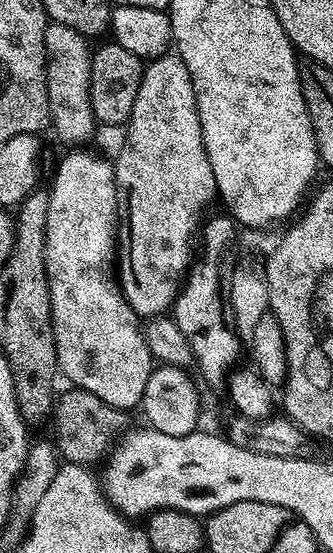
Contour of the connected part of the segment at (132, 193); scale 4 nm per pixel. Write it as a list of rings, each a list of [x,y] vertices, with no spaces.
[[[168,55],[148,60],[143,72],[143,82],[137,93],[137,103],[133,105],[129,120],[126,122],[127,138],[123,141],[123,146],[119,149],[119,158],[114,158],[115,167],[115,188],[118,189],[121,198],[121,208],[119,210],[119,219],[121,228],[118,230],[117,237],[120,242],[131,245],[131,250],[127,253],[127,265],[131,269],[119,269],[117,273],[118,280],[121,282],[121,288],[127,301],[135,308],[136,313],[143,319],[154,319],[160,315],[166,314],[174,306],[175,298],[181,292],[181,282],[185,274],[190,270],[193,264],[191,257],[191,244],[196,244],[197,234],[204,224],[203,209],[211,205],[211,200],[216,200],[217,190],[215,188],[215,176],[213,167],[209,163],[207,148],[203,142],[203,128],[199,118],[199,104],[195,101],[195,88],[191,82],[191,72],[185,67],[185,63],[178,55]]]

